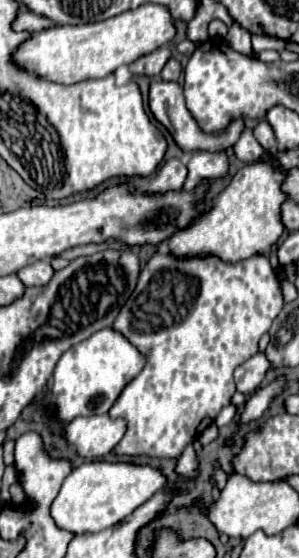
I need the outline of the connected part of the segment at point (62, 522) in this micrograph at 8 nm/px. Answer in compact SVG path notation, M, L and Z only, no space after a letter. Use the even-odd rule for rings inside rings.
M84 462L64 478L58 496L50 506L50 516L60 530L72 534L100 532L118 524L122 518L142 506L164 486L164 482L166 478L150 466L124 462Z

